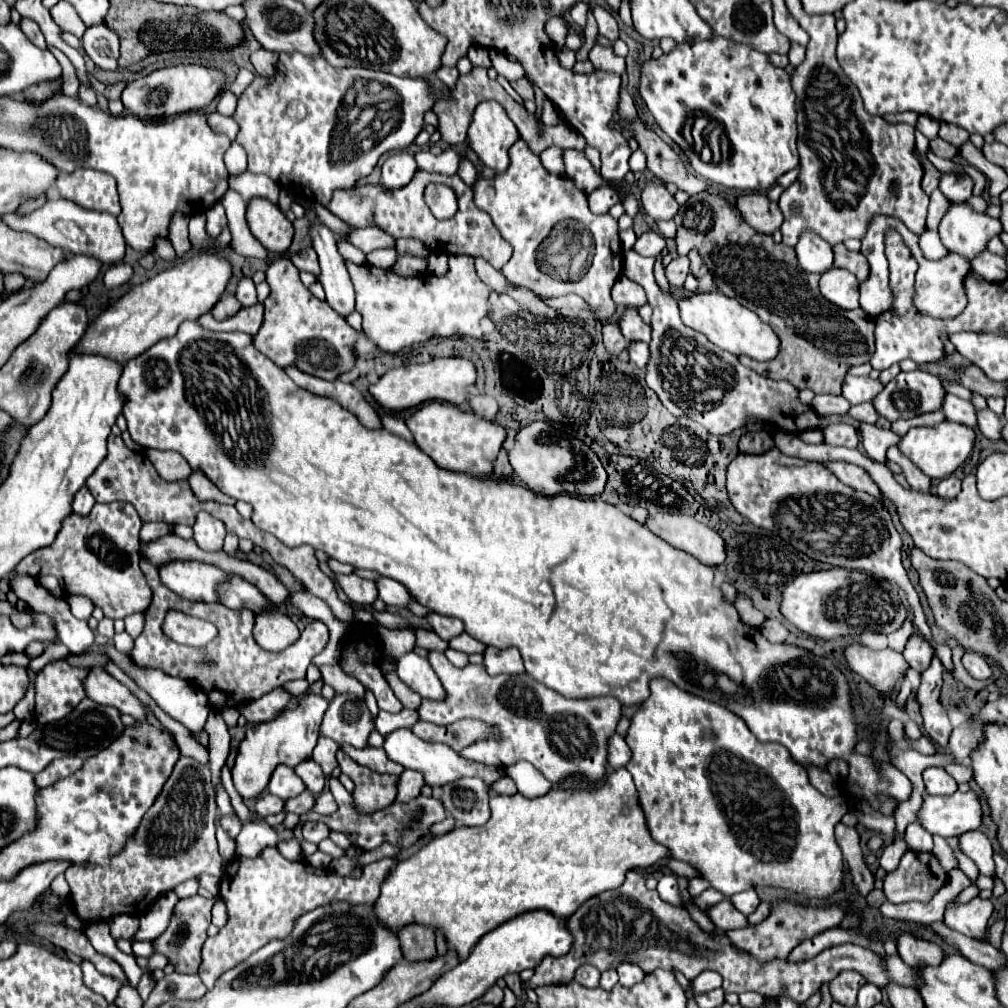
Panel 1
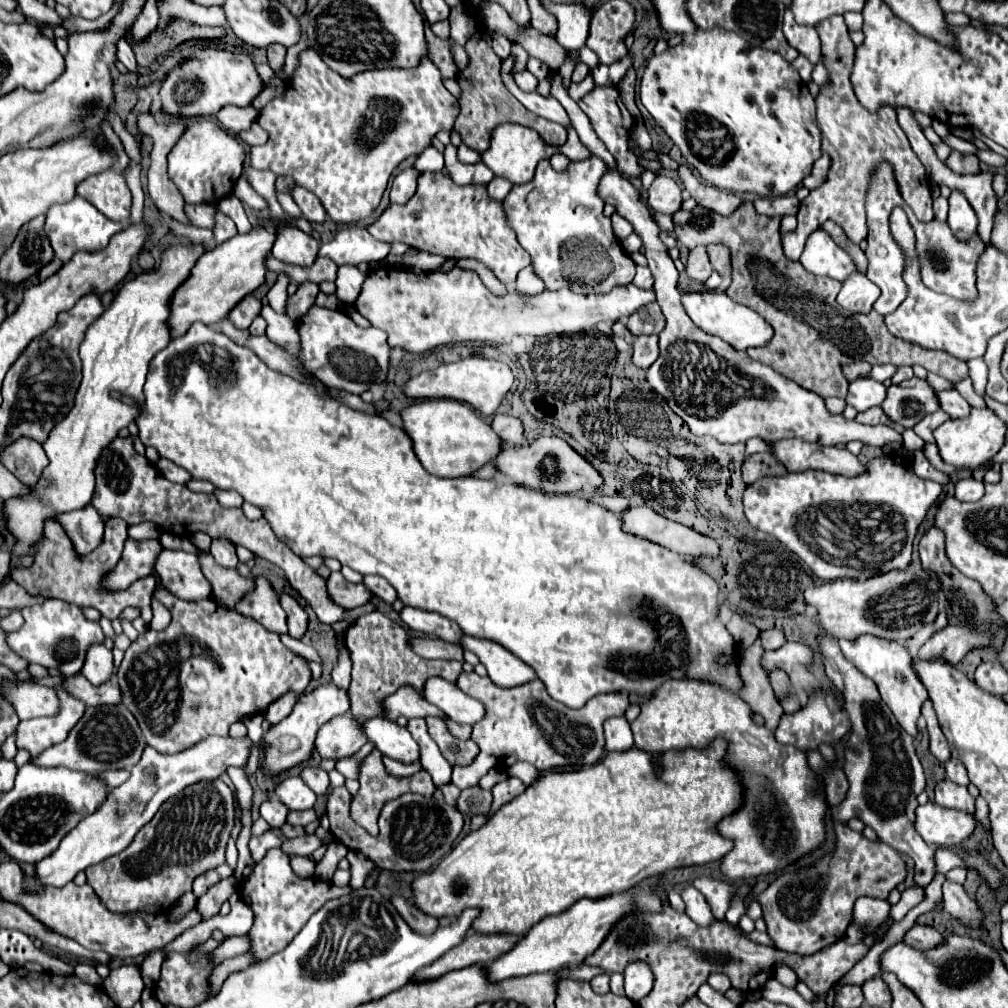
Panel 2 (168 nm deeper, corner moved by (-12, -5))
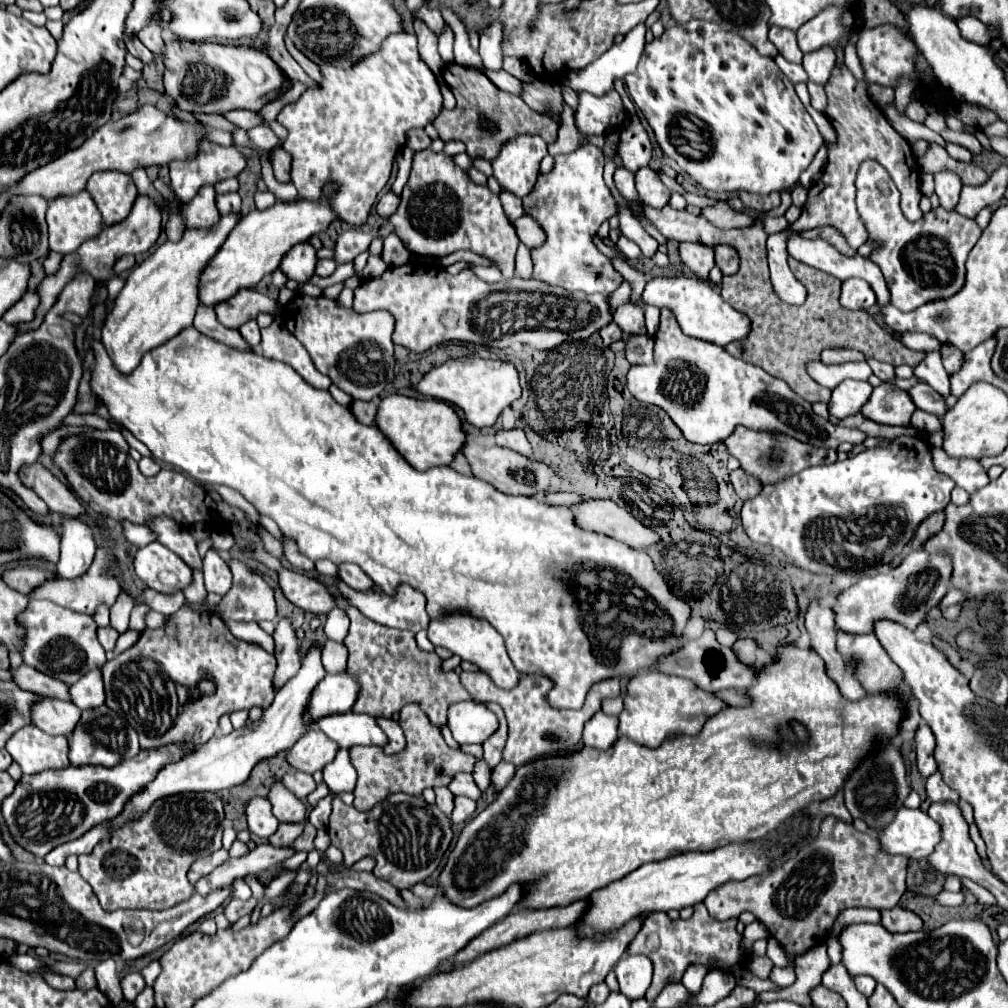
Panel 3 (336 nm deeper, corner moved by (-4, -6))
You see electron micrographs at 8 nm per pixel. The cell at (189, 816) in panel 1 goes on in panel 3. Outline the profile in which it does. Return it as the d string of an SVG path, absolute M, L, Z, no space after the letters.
M192 792L192 794L174 794L168 798L160 798L152 804L152 808L134 822L128 822L116 834L100 842L92 854L78 856L78 872L92 886L94 894L100 900L100 906L108 912L118 908L146 908L146 910L164 910L172 908L178 902L184 902L192 896L190 882L186 880L186 872L198 856L208 856L222 848L222 822L224 808L218 794L208 792Z

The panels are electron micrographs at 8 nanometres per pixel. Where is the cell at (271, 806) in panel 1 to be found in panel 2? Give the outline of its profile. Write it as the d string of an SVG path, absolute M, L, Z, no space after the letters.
M268 799L262 803L260 807L260 815L268 821L268 825L272 829L280 829L284 823L286 823L286 815L288 815L288 809L284 803L280 803L278 799Z

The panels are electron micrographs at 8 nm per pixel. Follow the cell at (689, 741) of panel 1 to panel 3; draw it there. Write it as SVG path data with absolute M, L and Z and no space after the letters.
M650 670L628 682L624 710L618 716L618 730L622 736L632 738L634 742L646 744L648 748L656 748L664 738L674 738L680 734L698 734L704 722L722 708L728 708L728 704L722 702L716 694L700 690L700 686L696 686L692 680Z

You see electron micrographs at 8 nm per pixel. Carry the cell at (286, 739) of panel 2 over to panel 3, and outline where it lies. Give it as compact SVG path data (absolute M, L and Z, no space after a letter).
M326 674L312 690L312 698L308 700L308 718L316 724L316 718L324 718L324 714L344 714L352 708L358 698L358 684L348 674Z

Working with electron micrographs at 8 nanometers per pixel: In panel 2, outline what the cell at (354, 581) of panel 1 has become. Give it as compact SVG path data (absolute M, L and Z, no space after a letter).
M330 573L330 577L326 579L326 587L328 587L328 597L344 609L360 607L368 603L372 597L372 593L368 593L368 589L364 589L362 583L358 585L346 583L342 573Z

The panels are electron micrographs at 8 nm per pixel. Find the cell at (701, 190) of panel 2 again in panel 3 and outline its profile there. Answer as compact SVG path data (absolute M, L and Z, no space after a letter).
M718 200L714 206L702 208L702 216L710 220L714 226L728 230L728 228L746 228L752 224L752 218L746 214L740 214L728 206L726 200Z

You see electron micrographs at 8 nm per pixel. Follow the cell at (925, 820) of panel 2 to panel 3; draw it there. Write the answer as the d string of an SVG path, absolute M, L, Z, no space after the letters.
M900 808L894 822L886 826L878 840L888 854L904 854L908 858L928 858L940 842L940 824L922 810Z

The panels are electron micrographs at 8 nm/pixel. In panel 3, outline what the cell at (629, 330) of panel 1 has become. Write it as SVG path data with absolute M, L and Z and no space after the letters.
M622 304L614 312L614 322L622 328L626 334L646 334L644 324L644 310L634 304Z

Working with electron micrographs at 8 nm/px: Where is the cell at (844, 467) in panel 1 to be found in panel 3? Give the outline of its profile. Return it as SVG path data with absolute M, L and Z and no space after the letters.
M736 428L730 438L724 440L728 446L728 452L740 460L740 466L762 480L762 484L774 484L786 476L798 474L806 470L808 466L822 466L822 464L834 464L836 462L836 450L828 448L818 448L812 444L804 444L800 440L794 440L786 434L766 434L766 432L756 432L748 428Z

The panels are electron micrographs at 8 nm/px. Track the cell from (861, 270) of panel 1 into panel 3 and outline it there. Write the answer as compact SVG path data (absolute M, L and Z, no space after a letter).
M824 226L824 228L812 228L812 230L806 230L806 232L802 232L802 236L804 238L824 238L826 242L830 242L840 254L844 254L844 256L854 256L856 252L846 244L846 240L844 240L844 236L836 230L836 228L830 228L830 226Z

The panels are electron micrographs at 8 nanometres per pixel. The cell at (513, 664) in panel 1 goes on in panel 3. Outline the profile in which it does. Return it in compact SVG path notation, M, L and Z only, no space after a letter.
M450 614L442 620L432 620L428 626L428 640L434 646L448 648L452 654L458 654L462 660L476 664L480 670L484 670L492 678L492 682L496 682L496 686L504 690L510 690L520 680L520 672L516 670L516 666L506 654L504 640L486 620L472 618L468 614Z

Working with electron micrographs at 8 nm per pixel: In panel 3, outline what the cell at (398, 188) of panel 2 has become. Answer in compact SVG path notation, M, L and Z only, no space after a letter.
M390 190L390 192L386 192L386 194L378 200L376 210L378 210L378 214L380 214L382 218L388 218L390 214L394 214L394 212L398 210L398 204L400 204L400 198Z

